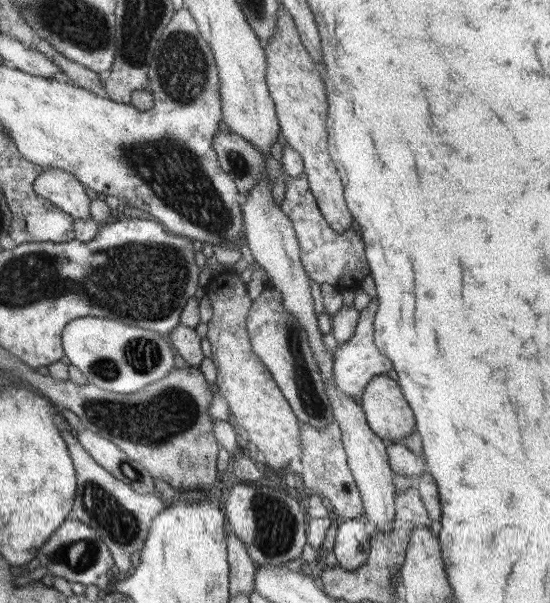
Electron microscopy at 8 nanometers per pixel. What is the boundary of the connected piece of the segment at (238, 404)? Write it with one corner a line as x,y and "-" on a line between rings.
230,269
213,276
209,283
202,288
204,291
203,296
208,298
212,309
211,319
206,323
206,338
211,350
210,359
216,367
214,390
220,392
222,398
227,402
229,414
233,415
237,424
246,431
247,435
244,441
255,444
260,458
269,467
275,470
285,467
291,459
301,457
300,431
290,405
285,401
280,389
275,385
271,374
250,348
250,341
246,332
246,315
252,301
247,296
245,284
239,280
238,272

